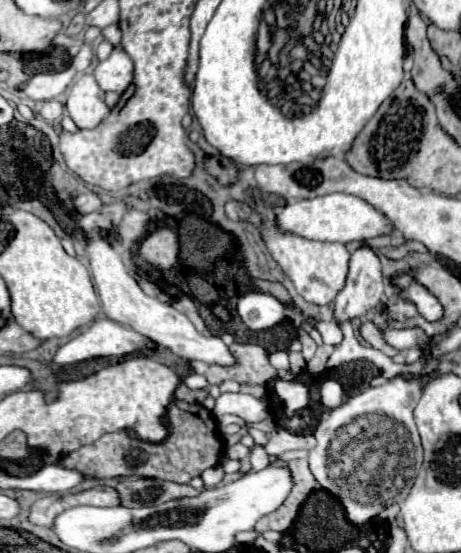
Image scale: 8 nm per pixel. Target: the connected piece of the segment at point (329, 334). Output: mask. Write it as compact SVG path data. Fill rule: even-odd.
M315 318L315 328L319 330L319 334L321 334L325 344L339 344L341 338L343 338L343 334L341 334L341 330L339 330L339 326L335 322L327 322L325 324L325 322Z

